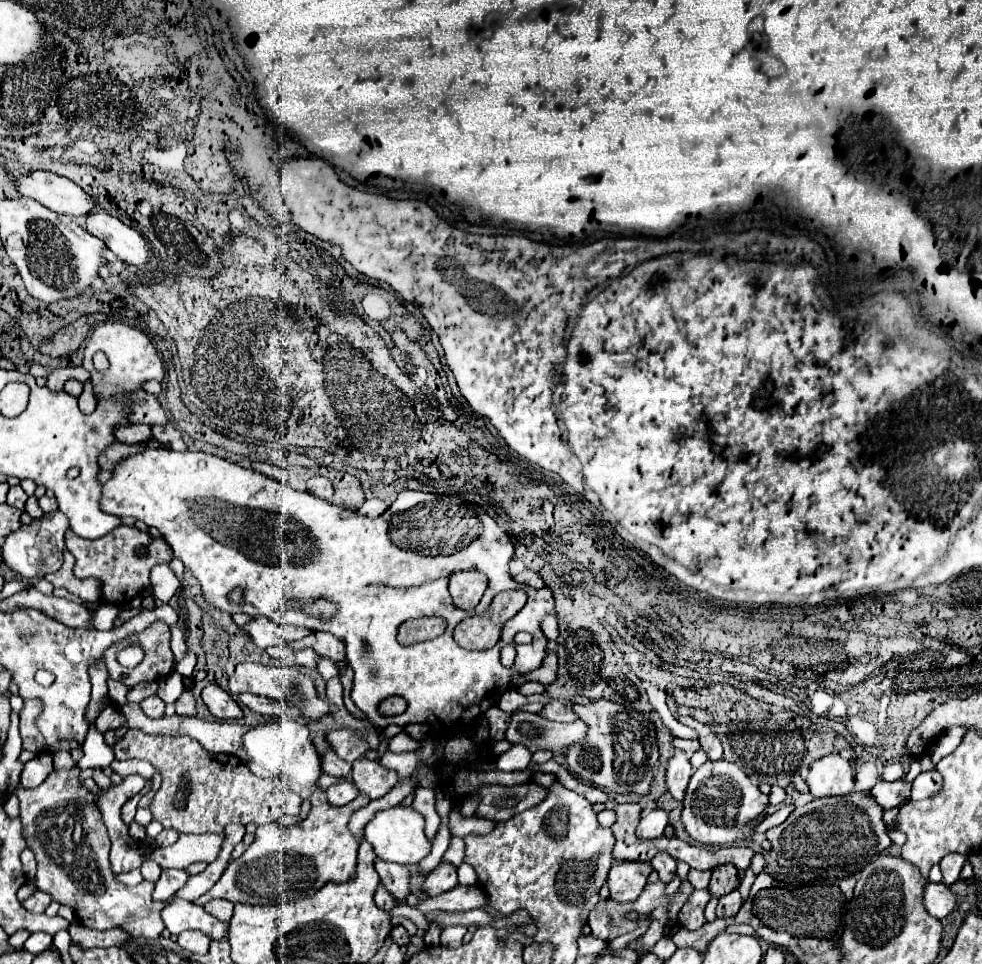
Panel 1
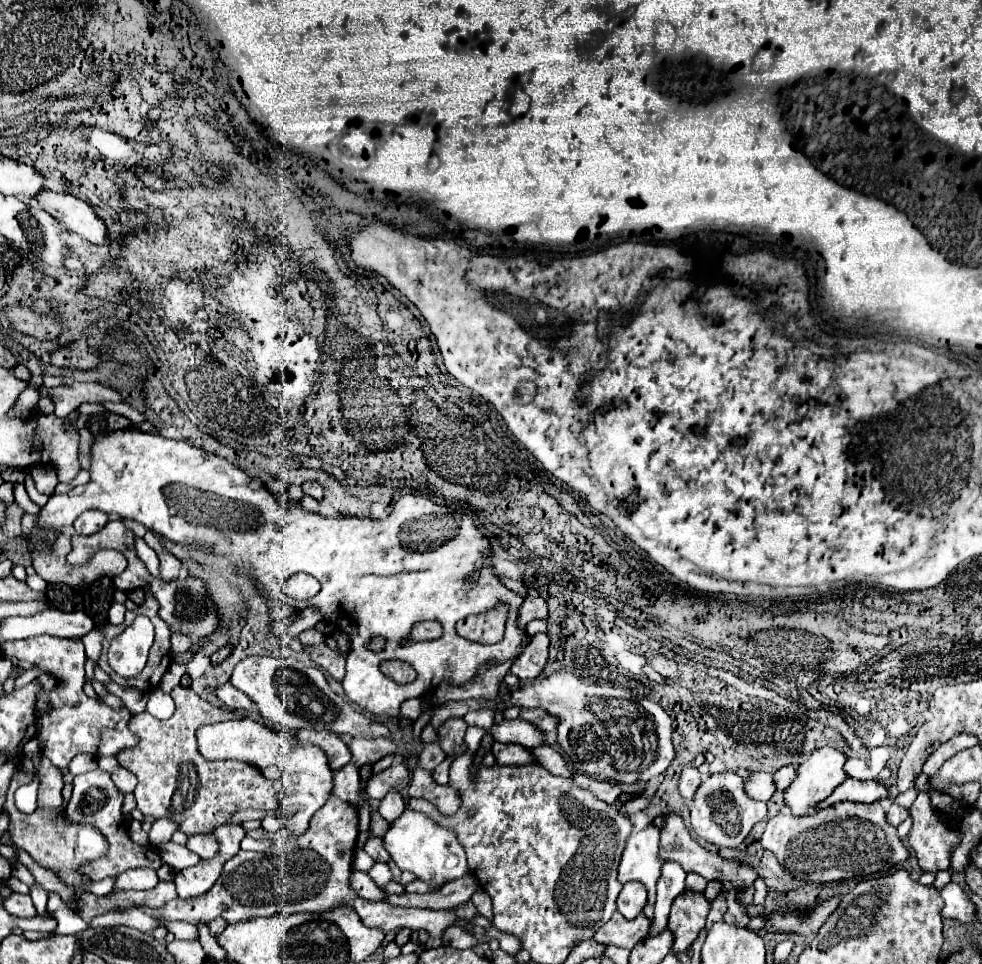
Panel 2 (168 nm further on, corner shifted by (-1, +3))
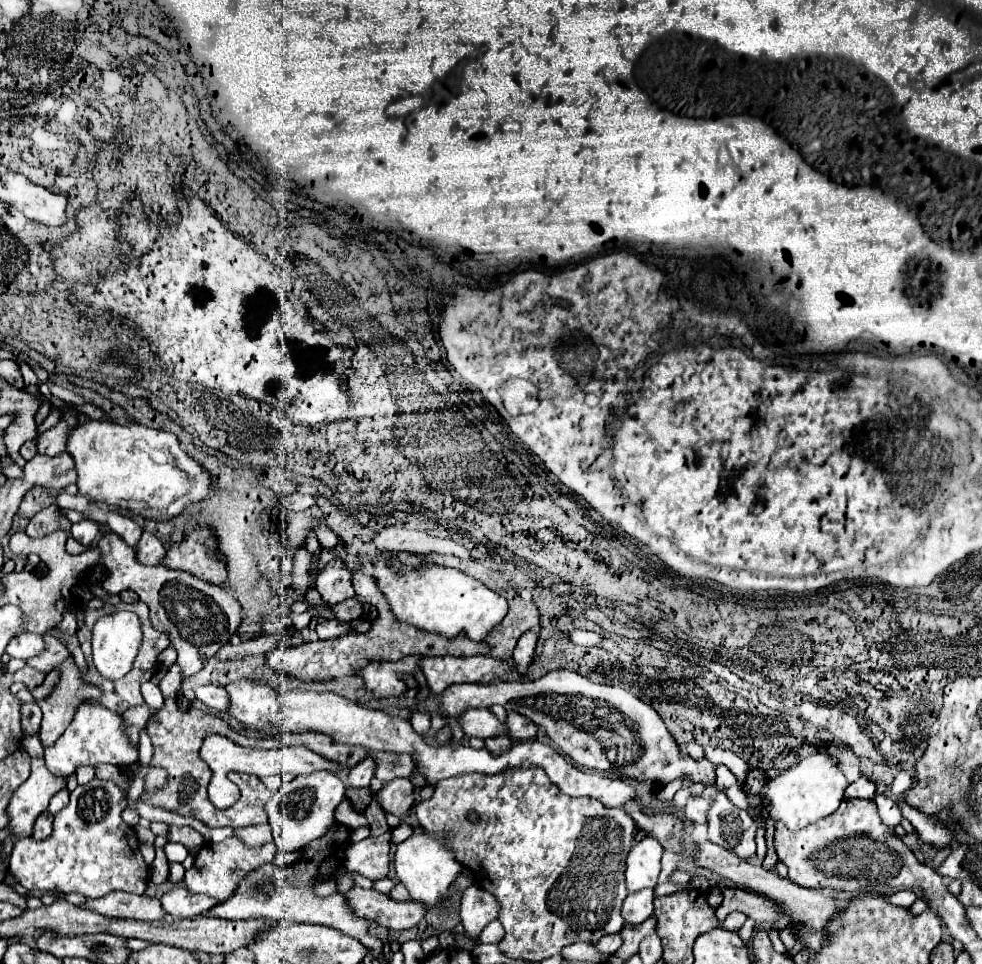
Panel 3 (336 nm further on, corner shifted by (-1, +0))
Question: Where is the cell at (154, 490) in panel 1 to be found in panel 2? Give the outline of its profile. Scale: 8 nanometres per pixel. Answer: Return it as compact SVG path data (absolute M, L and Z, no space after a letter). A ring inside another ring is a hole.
M117 430L105 434L97 438L91 454L91 480L85 486L77 486L67 494L57 494L49 498L49 502L37 514L35 530L25 538L27 548L41 546L49 554L53 550L53 540L69 526L73 526L75 518L81 512L95 508L105 514L119 514L121 518L137 520L145 528L161 534L171 542L195 546L201 552L221 554L237 560L235 574L255 580L257 592L265 596L265 600L273 606L289 604L295 610L305 610L311 606L321 612L323 618L329 618L329 612L335 612L339 608L357 626L357 636L351 636L351 658L347 658L347 676L343 680L343 690L351 702L355 702L359 708L373 716L399 716L399 706L405 700L421 698L425 696L425 692L433 692L443 682L447 682L449 686L467 684L475 680L481 668L489 668L489 664L503 664L517 658L521 646L527 642L527 632L517 622L523 596L505 588L493 574L493 564L489 562L491 540L485 534L479 534L479 528L473 524L473 520L469 520L469 524L461 524L461 528L409 528L409 494L403 494L397 500L397 506L385 520L373 520L367 516L321 516L317 512L305 510L299 502L287 504L281 496L269 492L263 482L247 476L241 468L215 454L195 448L183 440L171 440L159 434L145 434L139 430ZM297 572L311 574L321 582L319 594L315 594L307 602L291 600L285 594L285 582ZM473 572L479 572L477 580L465 582L465 578ZM499 600L511 604L503 642L495 646L481 646L457 636L455 622L461 616L485 612L487 608L493 608ZM421 620L439 620L443 624L443 636L419 644L401 646L401 640L409 634L411 626ZM371 636L383 636L387 640L381 652L369 652L365 648ZM385 660L407 660L417 670L417 680L413 680L413 684L395 684L395 680L385 678L385 674L379 670L381 662Z

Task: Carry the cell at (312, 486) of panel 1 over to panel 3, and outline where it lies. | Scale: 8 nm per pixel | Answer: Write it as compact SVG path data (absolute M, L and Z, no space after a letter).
M293 493L293 495L283 497L283 499L281 499L281 505L283 505L287 511L299 513L299 511L305 511L305 509L313 507L313 505L315 505L315 497L303 495L303 493Z

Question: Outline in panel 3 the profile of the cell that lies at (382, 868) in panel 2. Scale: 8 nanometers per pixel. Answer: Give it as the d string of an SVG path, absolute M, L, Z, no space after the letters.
M387 815L389 831L379 837L369 837L359 843L349 843L345 853L347 871L357 871L359 875L377 881L387 877L389 871L389 851L391 851L391 831L401 823L393 815Z

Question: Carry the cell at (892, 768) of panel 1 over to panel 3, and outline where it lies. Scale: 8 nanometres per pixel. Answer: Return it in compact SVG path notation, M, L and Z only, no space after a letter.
M901 771L901 773L895 777L891 789L895 789L895 795L905 795L905 791L907 791L911 785L913 785L913 777L911 777L907 771Z

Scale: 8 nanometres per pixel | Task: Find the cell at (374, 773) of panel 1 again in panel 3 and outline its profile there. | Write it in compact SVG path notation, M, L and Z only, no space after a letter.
M393 779L379 791L381 807L403 819L415 805L415 787L409 779Z

